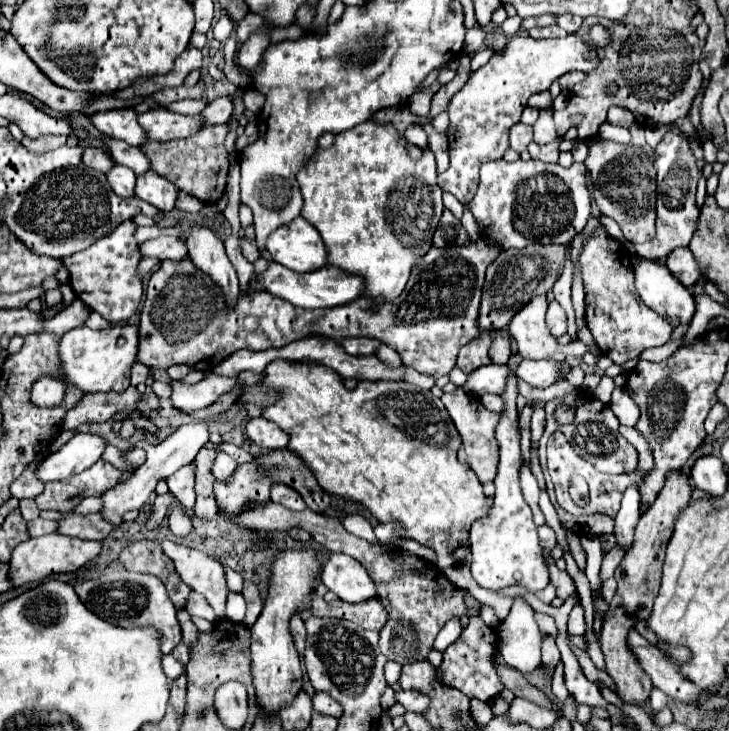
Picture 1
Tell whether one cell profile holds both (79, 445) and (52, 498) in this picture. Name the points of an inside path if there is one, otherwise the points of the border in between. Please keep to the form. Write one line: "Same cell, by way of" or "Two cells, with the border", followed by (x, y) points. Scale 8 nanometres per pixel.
Two cells, with the border (45, 483), (65, 480), (76, 474), (81, 474), (101, 459)

